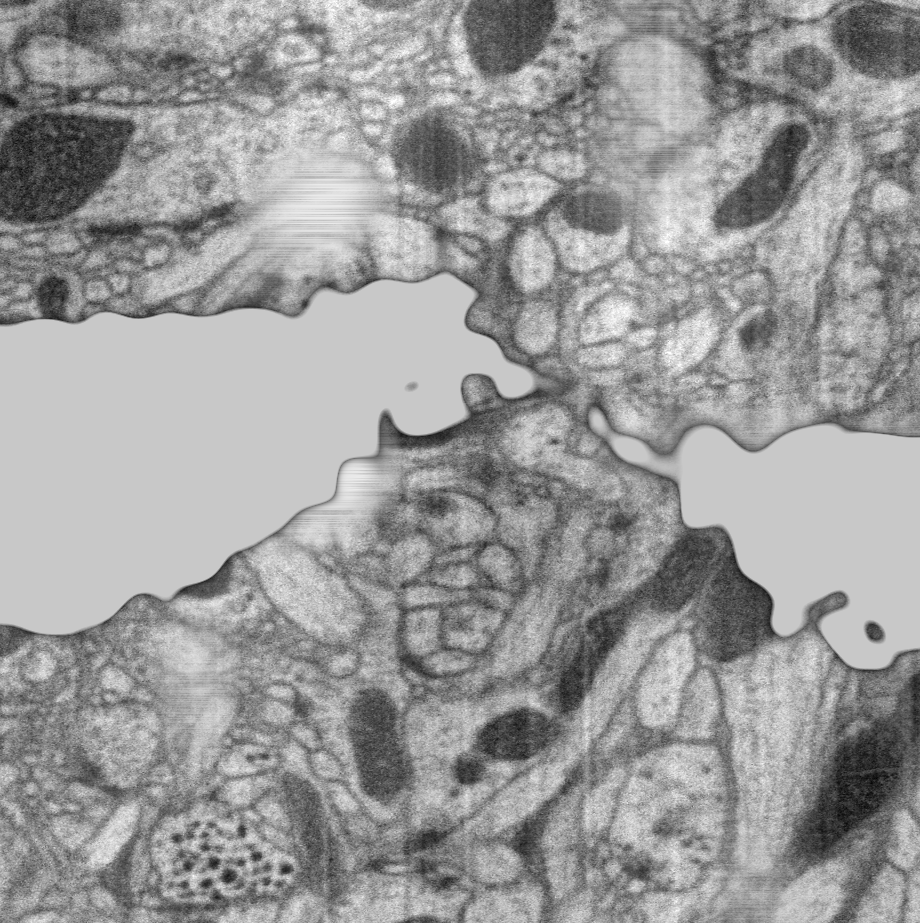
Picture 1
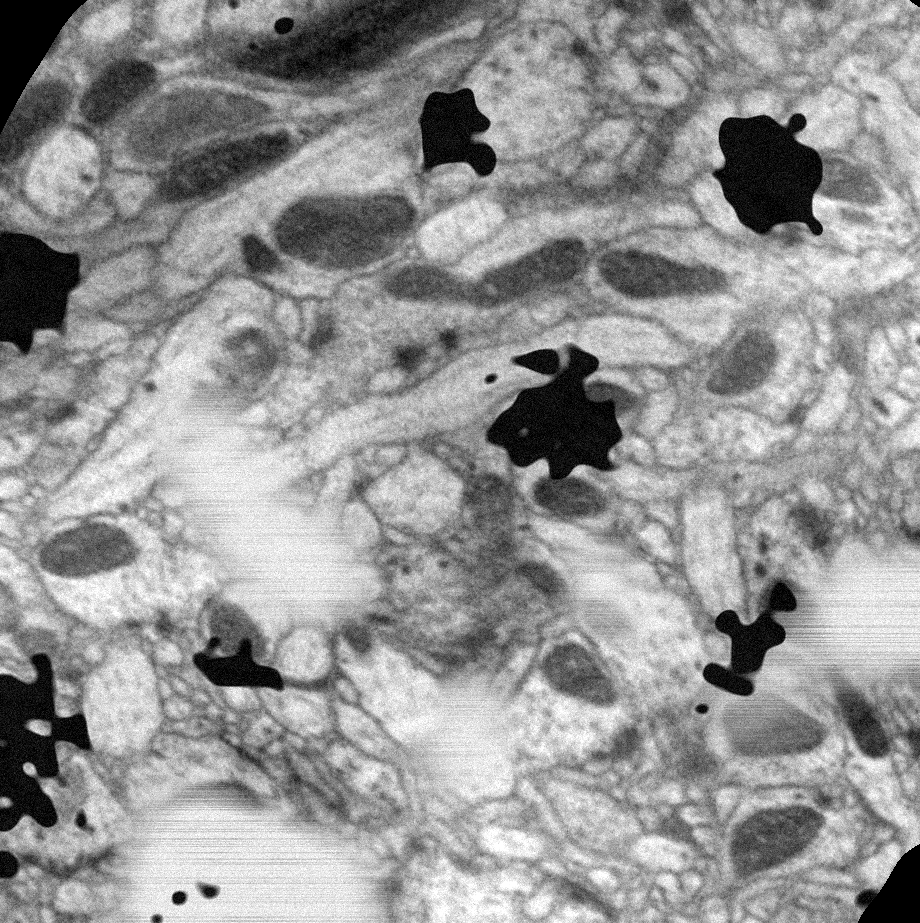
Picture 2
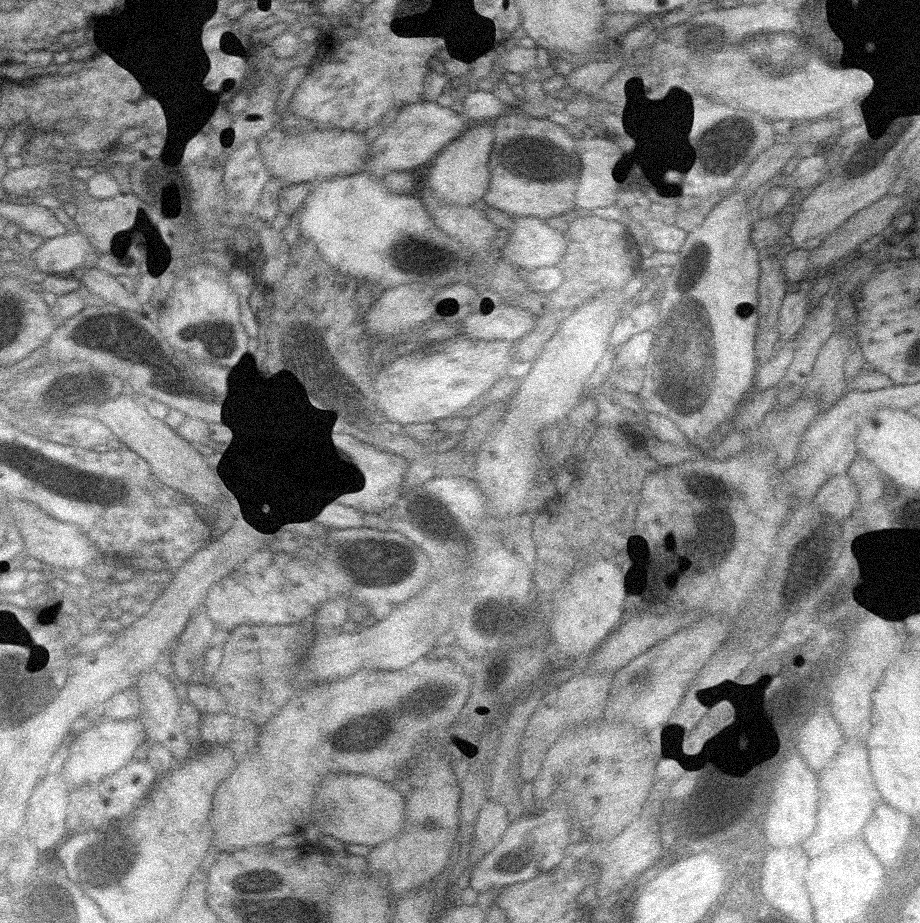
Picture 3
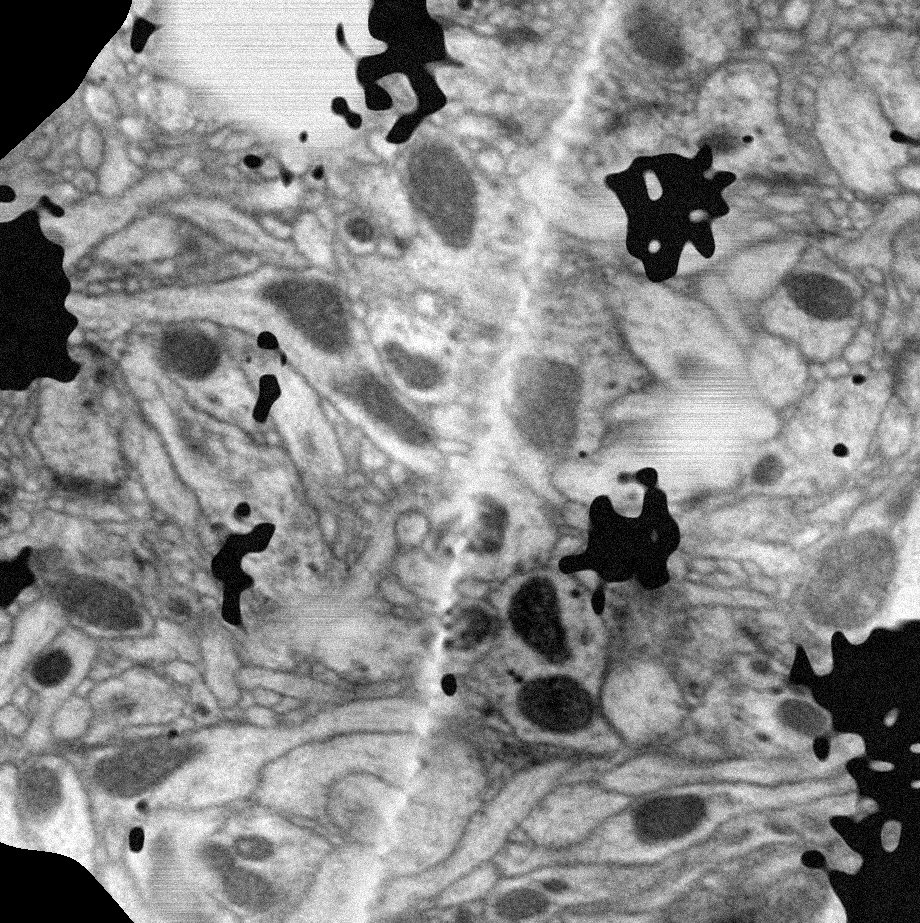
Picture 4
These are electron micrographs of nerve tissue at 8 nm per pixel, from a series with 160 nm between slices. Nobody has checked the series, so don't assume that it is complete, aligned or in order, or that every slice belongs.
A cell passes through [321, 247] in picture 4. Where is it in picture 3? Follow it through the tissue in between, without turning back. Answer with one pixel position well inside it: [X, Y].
[98, 282]

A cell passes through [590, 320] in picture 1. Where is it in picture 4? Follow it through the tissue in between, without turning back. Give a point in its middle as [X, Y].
[779, 373]

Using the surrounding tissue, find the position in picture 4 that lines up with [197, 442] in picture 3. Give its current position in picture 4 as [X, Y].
[362, 486]

